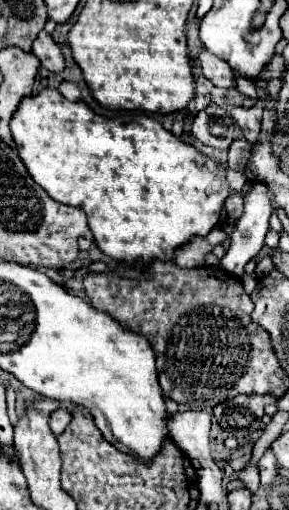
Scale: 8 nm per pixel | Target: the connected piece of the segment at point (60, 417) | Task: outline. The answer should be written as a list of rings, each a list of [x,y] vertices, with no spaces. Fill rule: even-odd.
[[[58,407],[58,409],[50,415],[50,427],[52,427],[52,431],[54,431],[56,435],[60,435],[60,433],[66,429],[66,425],[70,425],[70,421],[72,421],[72,417],[70,417],[70,411],[68,411],[66,407]]]

